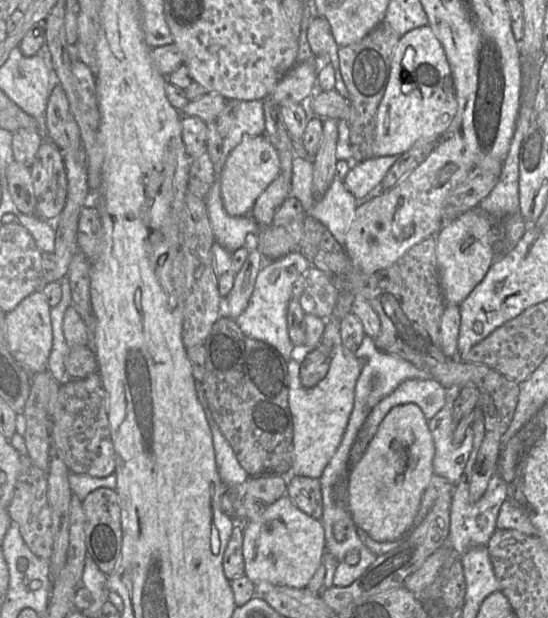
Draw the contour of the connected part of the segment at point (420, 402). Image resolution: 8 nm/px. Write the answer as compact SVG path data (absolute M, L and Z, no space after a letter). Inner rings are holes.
M436 379L405 380L372 409L357 437L368 440L368 445L386 414L395 406L414 403L422 410L426 420L430 420L445 402L446 389Z

